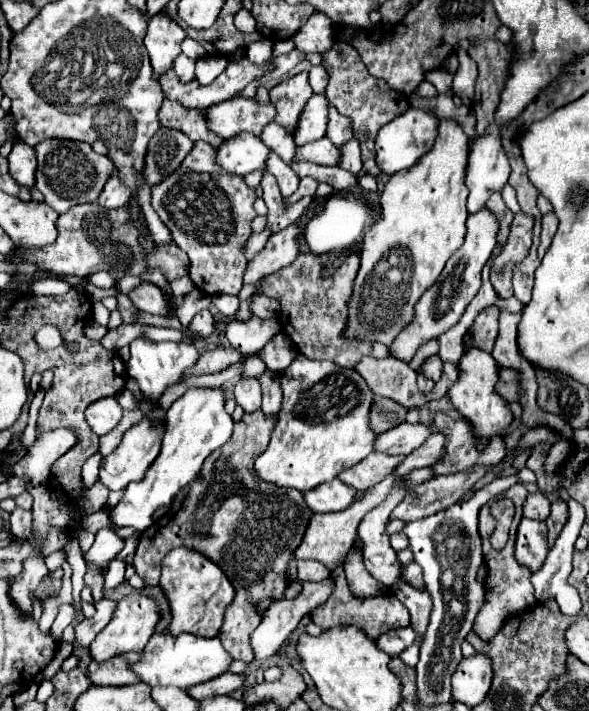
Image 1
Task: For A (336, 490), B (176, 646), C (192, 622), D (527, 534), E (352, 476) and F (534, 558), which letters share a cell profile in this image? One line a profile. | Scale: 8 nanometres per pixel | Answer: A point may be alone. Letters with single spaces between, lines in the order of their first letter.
A
B
C
D F
E

